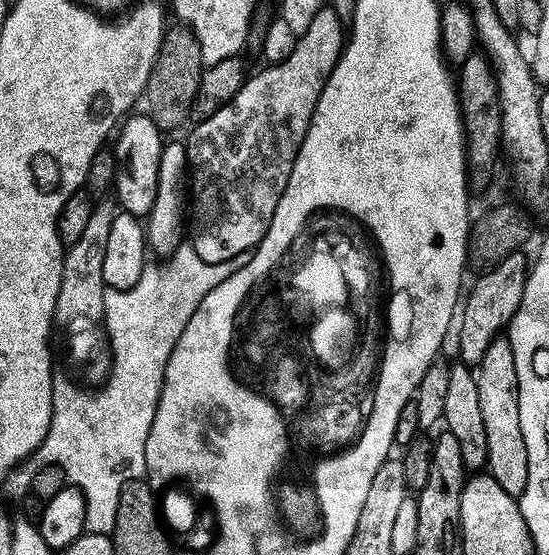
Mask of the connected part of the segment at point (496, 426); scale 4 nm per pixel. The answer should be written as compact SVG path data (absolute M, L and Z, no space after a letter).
M505 337L494 339L485 349L485 357L475 371L477 394L481 397L481 421L485 425L487 438L486 470L513 496L523 494L529 477L529 453L525 453L525 437L521 433L519 416L519 386L517 385L517 363L513 361L516 348Z

